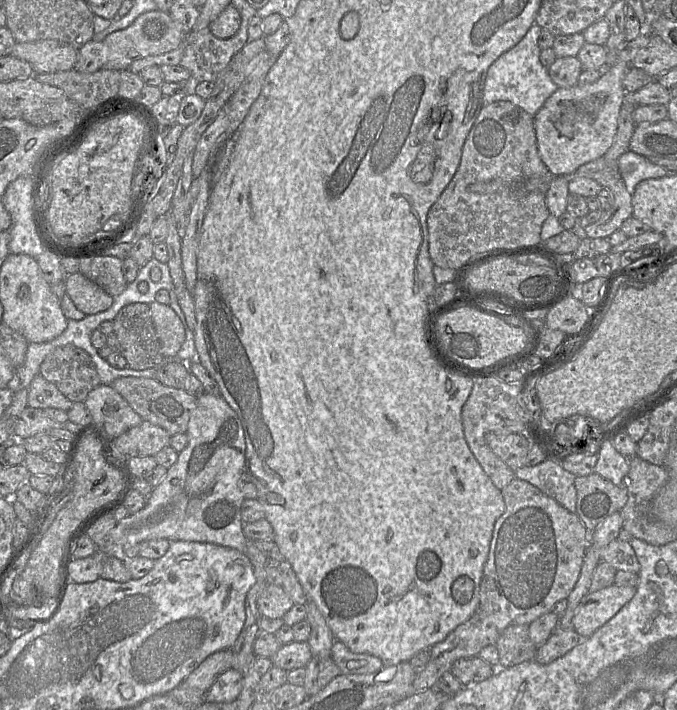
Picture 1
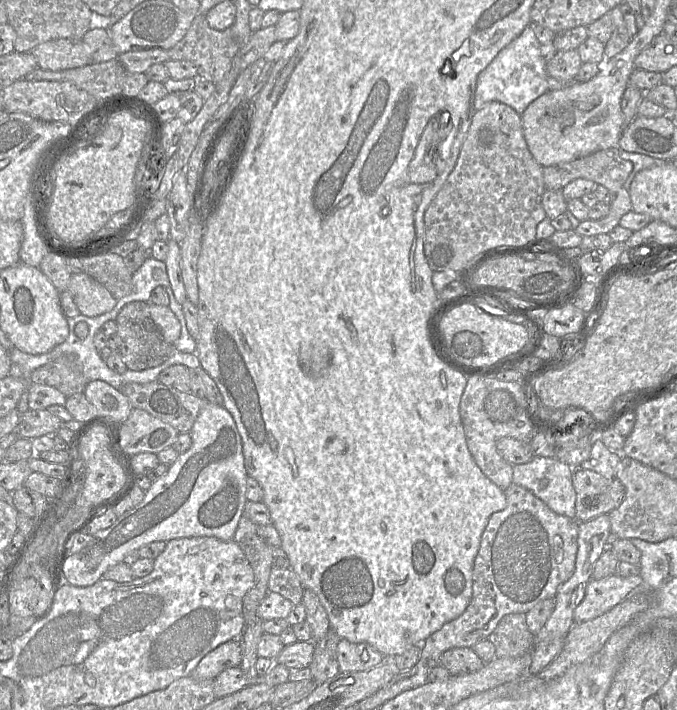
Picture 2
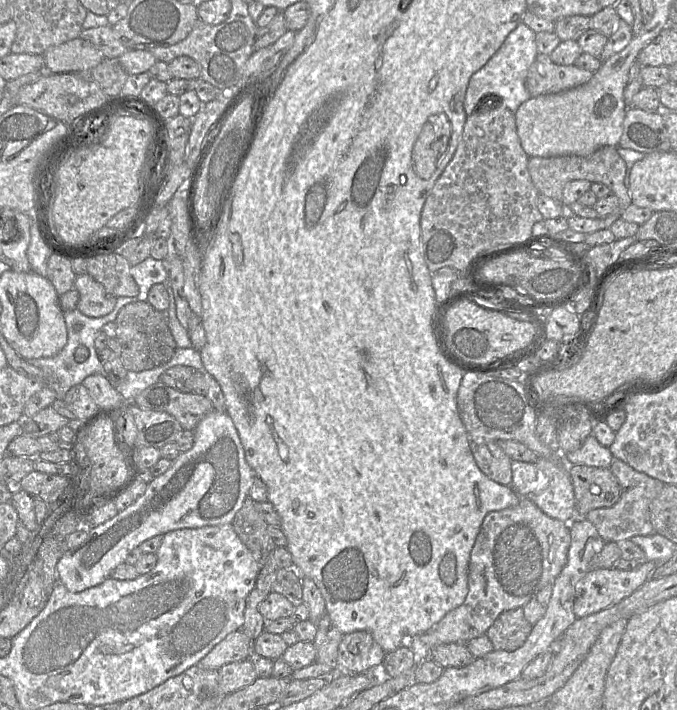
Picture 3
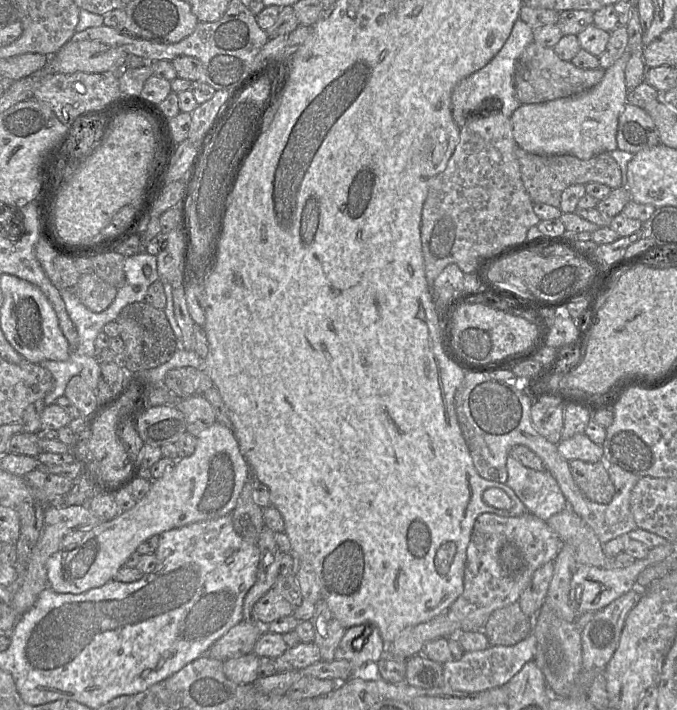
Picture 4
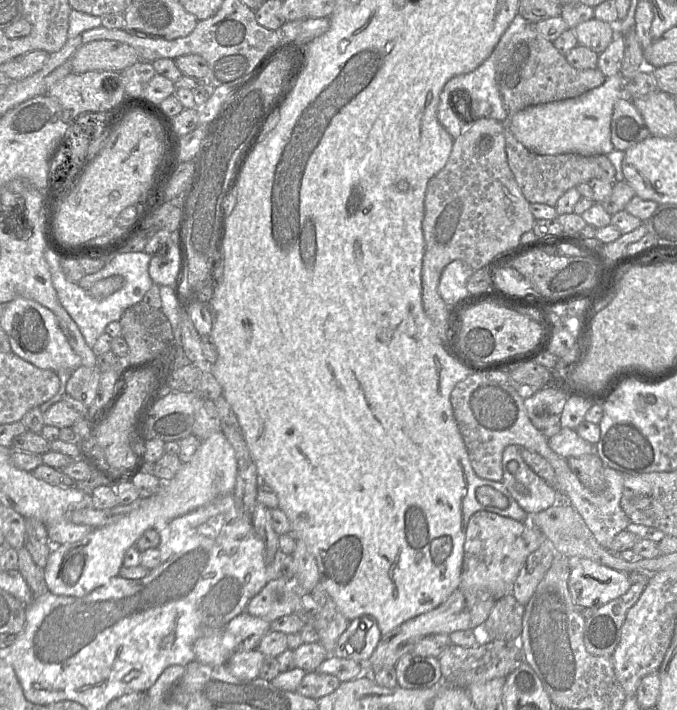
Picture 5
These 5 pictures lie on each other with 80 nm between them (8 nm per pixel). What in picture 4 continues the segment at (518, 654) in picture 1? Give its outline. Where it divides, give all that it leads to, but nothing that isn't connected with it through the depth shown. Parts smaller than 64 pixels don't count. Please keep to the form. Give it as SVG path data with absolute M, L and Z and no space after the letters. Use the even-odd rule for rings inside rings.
M516 602L495 610L482 631L490 645L512 646L532 632L532 618L527 616Z

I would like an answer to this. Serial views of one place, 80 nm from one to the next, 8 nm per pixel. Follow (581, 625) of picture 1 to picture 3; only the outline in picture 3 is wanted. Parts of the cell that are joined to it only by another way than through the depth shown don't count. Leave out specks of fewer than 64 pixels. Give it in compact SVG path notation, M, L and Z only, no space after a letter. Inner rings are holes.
M645 561L631 571L591 568L576 585L575 616L586 617L629 597L650 579L657 565Z

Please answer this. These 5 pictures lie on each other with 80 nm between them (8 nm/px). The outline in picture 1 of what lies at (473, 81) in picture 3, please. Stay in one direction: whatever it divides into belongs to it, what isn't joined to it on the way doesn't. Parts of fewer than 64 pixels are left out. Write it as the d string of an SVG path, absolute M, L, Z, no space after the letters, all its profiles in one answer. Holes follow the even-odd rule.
M533 23L525 36L511 49L501 54L488 68L482 92L483 105L509 101L534 116L545 101L559 88L548 69L540 61L538 45L541 26Z

